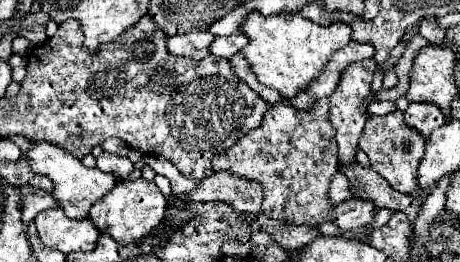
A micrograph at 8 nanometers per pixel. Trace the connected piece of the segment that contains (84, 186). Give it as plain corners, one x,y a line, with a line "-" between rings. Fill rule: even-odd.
34,142
34,148
28,154
24,154
24,158
30,162
30,166
36,174
46,174
54,182
54,196
58,196
60,208
72,220
90,218
90,208
96,202
104,200
104,196
108,192
112,192
118,184
118,180
112,174
106,174
98,168
86,168
70,152
62,152
62,148
58,148
54,144
48,144
48,142

